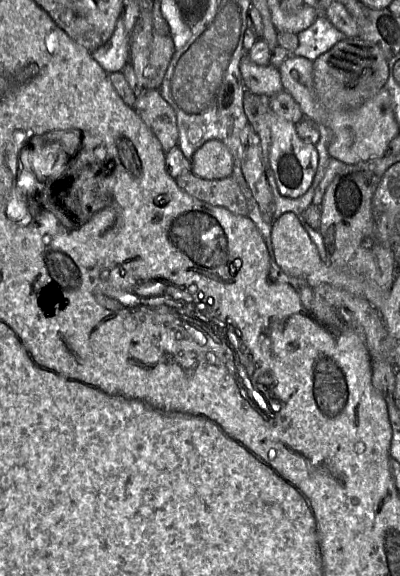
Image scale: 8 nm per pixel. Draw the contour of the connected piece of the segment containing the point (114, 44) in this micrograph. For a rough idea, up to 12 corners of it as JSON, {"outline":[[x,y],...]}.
{"outline":[[120,16],[109,40],[91,52],[106,73],[129,62],[130,33]]}

